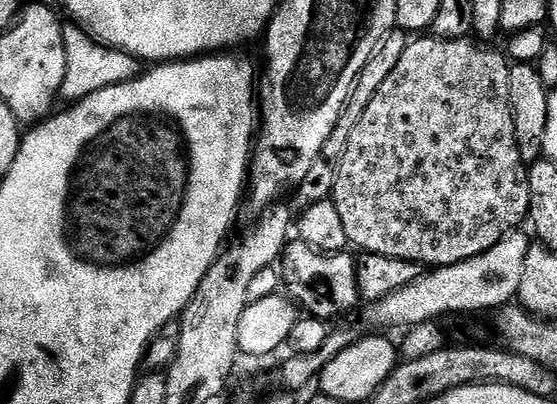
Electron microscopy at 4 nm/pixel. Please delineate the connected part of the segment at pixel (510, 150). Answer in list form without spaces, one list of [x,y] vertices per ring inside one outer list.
[[[421,35],[410,40],[409,46],[403,51],[403,56],[399,58],[399,64],[395,66],[395,71],[391,71],[387,79],[383,79],[383,87],[379,87],[375,99],[367,103],[363,119],[359,119],[359,123],[355,123],[355,131],[351,131],[347,151],[336,164],[337,178],[333,184],[331,200],[335,211],[339,211],[339,219],[343,219],[347,239],[354,250],[413,261],[422,267],[454,265],[491,251],[491,247],[495,247],[499,239],[514,232],[520,226],[517,224],[528,218],[531,203],[529,170],[526,161],[519,155],[519,143],[515,139],[515,119],[511,111],[511,99],[507,95],[510,62],[504,52],[496,53],[489,48],[493,47],[469,37],[443,39]]]

